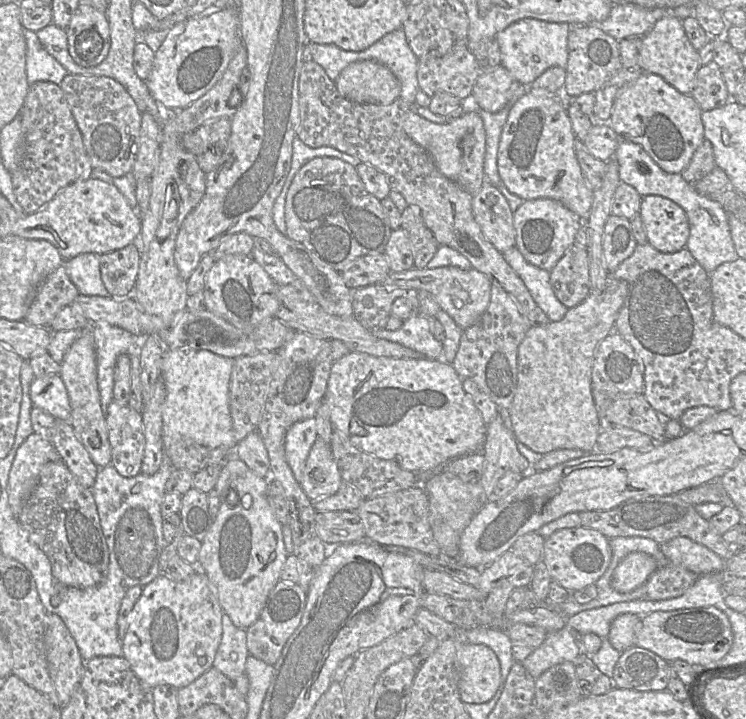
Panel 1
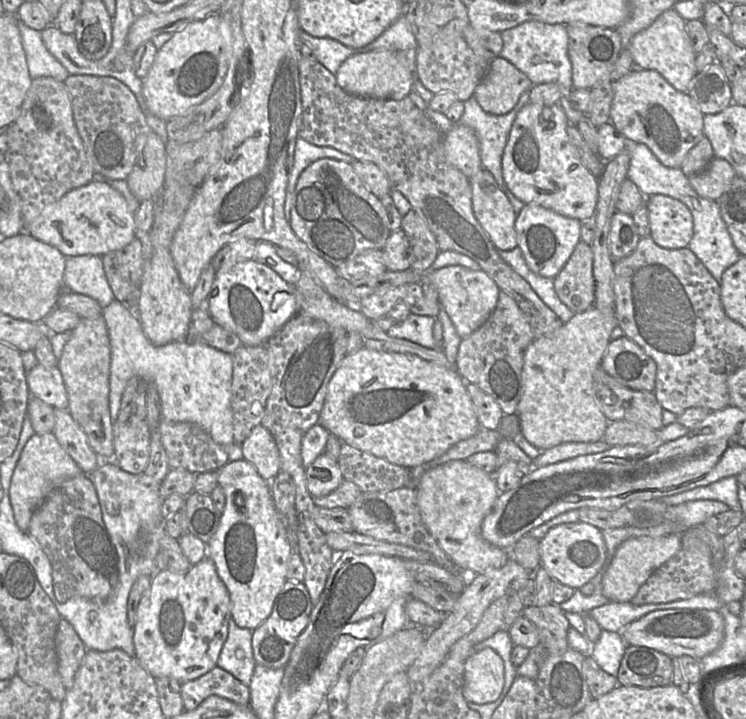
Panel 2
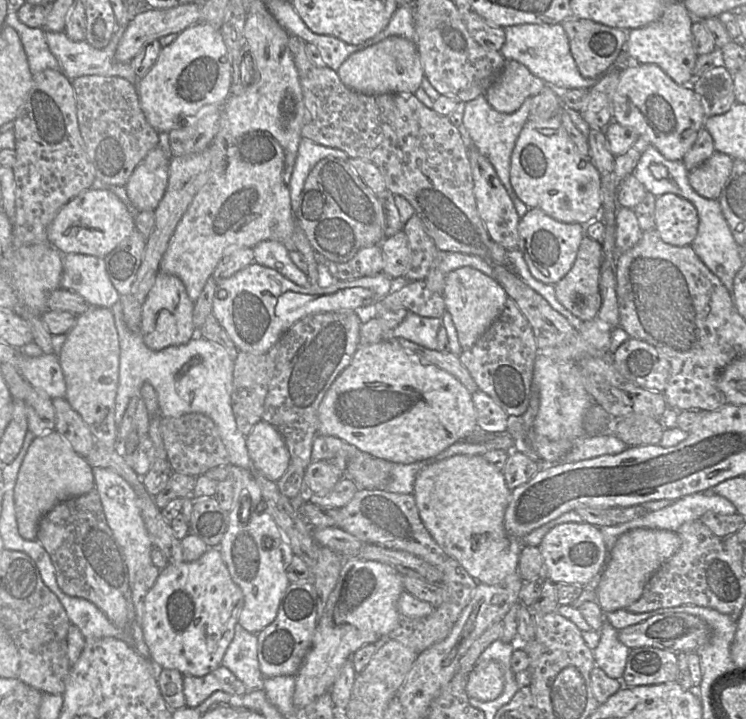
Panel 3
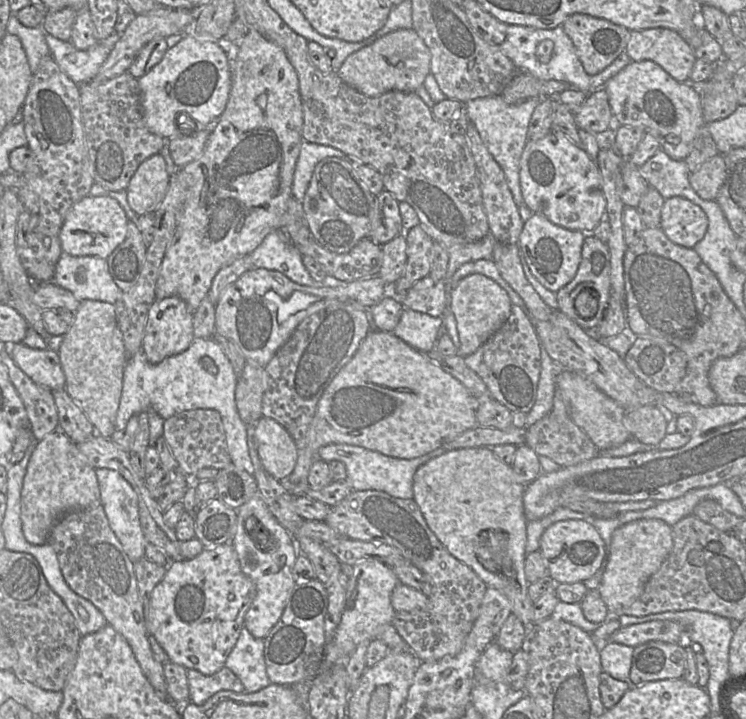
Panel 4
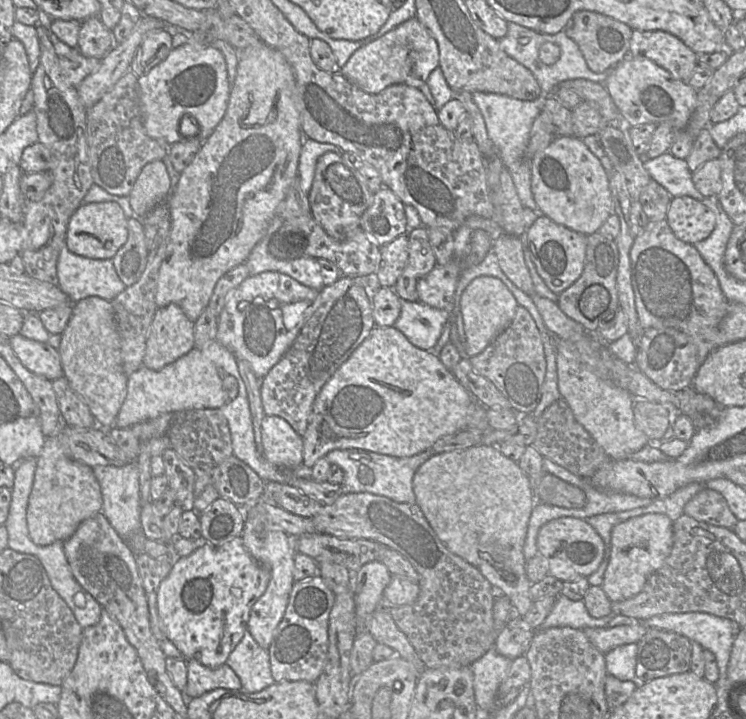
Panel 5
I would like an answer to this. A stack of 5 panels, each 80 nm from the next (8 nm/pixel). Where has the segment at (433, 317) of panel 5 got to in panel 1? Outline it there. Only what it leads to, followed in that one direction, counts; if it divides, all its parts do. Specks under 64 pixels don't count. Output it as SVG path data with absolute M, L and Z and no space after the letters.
M413 313L404 320L397 330L371 330L380 339L401 344L429 359L442 358L443 343L437 340L430 330L430 319L419 313Z

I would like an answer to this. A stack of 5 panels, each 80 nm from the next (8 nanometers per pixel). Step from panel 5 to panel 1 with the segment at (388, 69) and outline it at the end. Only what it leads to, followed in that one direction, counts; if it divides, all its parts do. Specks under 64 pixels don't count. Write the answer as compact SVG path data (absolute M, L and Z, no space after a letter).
M358 61L344 68L335 81L338 93L359 104L388 105L399 98L400 84L384 65Z

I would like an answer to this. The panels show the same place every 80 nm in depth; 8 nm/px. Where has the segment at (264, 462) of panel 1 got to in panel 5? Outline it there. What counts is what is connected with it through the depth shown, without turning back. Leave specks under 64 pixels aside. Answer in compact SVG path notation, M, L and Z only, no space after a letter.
M265 416L261 423L264 457L279 469L294 469L303 462L303 437L279 416Z

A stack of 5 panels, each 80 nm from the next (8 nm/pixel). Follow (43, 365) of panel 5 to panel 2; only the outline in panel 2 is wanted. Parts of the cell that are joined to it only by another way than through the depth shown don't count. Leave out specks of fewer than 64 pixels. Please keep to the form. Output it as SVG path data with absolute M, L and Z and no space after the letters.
M37 364L27 372L26 381L31 396L55 409L68 410L68 394L58 366L44 367Z

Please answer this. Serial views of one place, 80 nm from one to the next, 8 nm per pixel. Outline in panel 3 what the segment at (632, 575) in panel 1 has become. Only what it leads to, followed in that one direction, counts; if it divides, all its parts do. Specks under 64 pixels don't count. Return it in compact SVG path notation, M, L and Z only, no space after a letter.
M635 528L621 534L616 540L610 563L596 588L597 603L604 613L625 609L642 595L653 573L680 548L681 540L676 532Z

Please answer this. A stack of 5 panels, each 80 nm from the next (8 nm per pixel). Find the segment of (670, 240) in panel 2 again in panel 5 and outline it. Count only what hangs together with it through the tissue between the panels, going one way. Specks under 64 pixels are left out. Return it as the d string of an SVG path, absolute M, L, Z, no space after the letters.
M690 196L674 197L665 219L674 235L689 244L706 239L716 224L715 213Z

